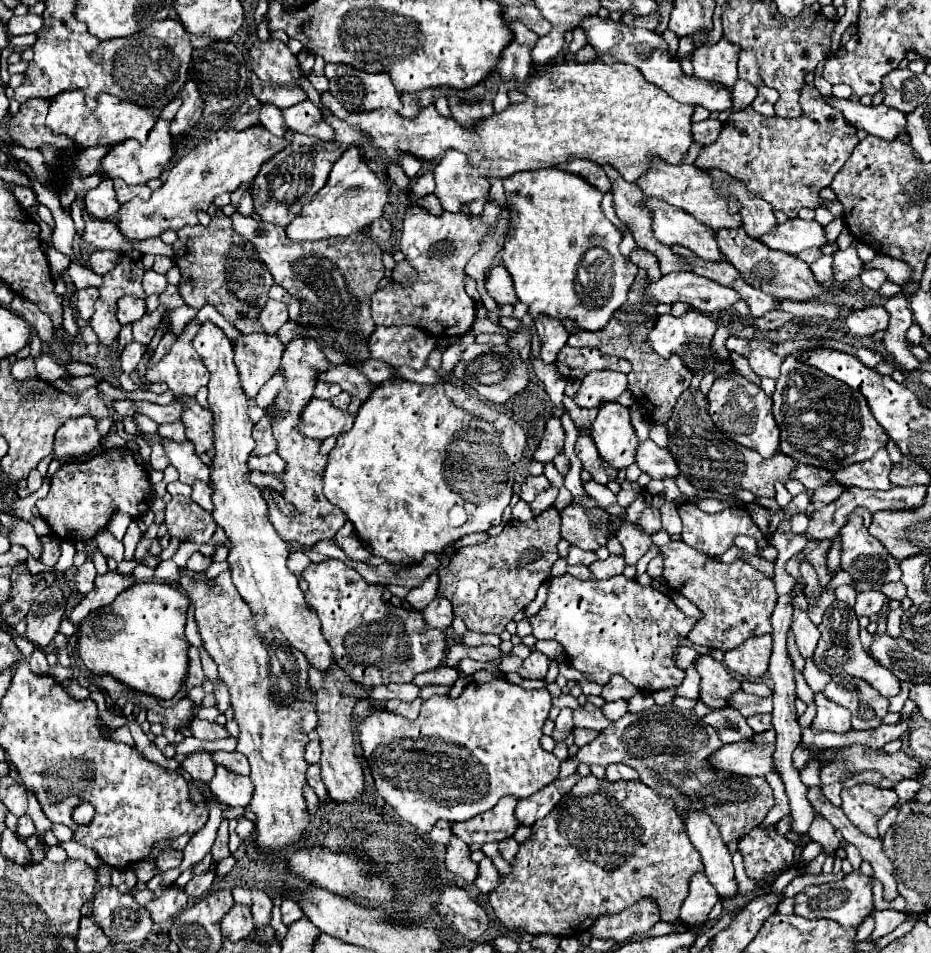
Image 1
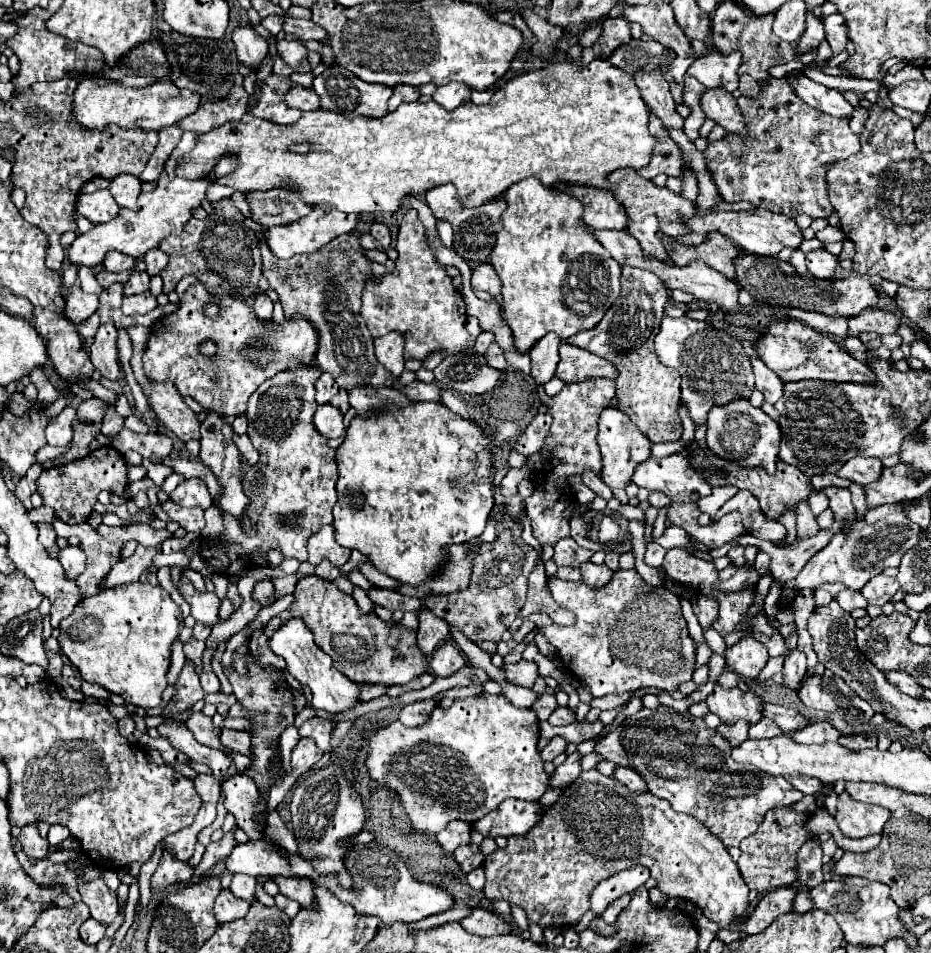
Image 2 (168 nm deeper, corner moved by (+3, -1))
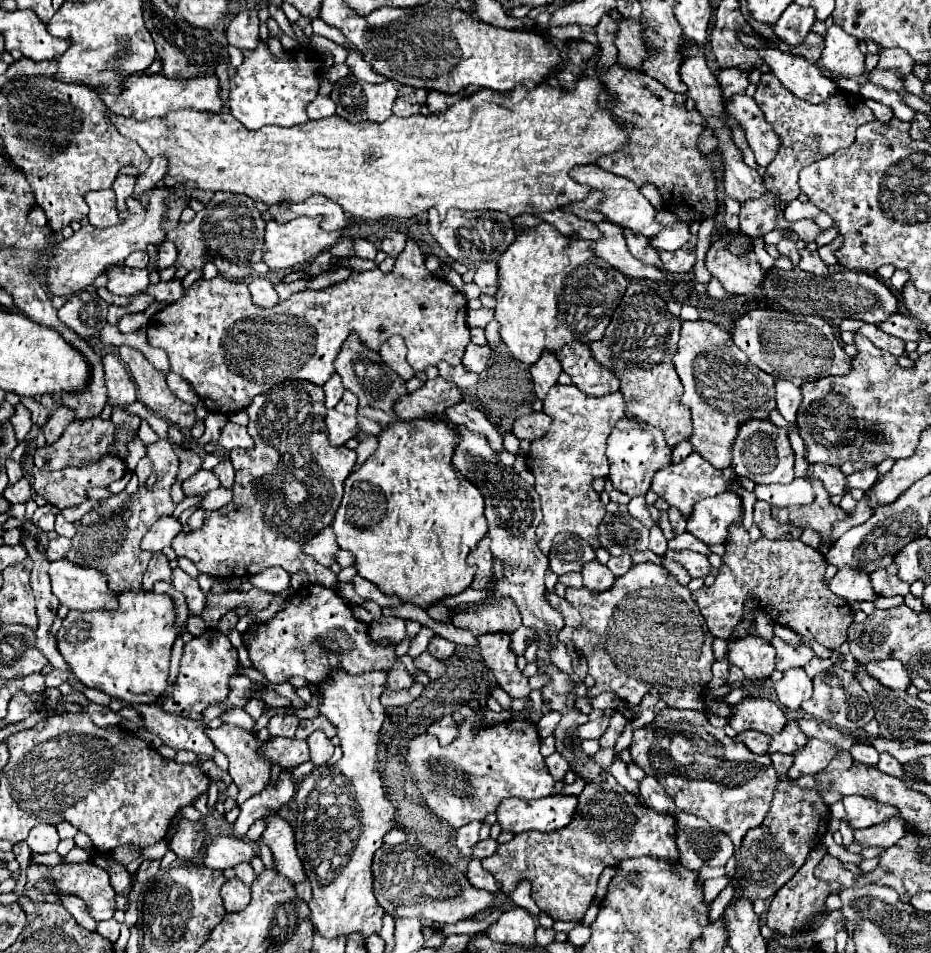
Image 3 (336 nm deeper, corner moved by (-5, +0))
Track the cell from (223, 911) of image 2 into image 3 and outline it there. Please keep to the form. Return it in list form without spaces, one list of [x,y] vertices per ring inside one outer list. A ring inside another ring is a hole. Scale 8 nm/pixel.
[[[230,879],[222,887],[222,899],[228,913],[238,913],[250,903],[250,887],[238,879]]]

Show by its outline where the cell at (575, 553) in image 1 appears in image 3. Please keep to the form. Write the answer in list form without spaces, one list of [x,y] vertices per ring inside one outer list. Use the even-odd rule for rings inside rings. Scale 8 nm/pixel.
[[[560,533],[554,537],[554,545],[550,549],[550,569],[556,575],[564,575],[570,571],[580,571],[586,561],[596,559],[596,553],[590,543],[574,533]]]

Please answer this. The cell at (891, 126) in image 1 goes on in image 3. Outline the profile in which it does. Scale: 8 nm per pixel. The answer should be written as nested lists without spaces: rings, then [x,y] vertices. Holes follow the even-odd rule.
[[[742,35],[740,41],[748,47],[758,49],[764,63],[782,81],[782,85],[786,89],[790,89],[796,97],[800,97],[808,103],[820,103],[820,101],[826,101],[826,97],[832,97],[834,93],[840,91],[840,87],[836,85],[836,81],[832,77],[822,75],[822,71],[816,65],[808,63],[806,59],[784,53],[784,51],[776,49],[774,45],[764,49],[764,45],[754,37]]]

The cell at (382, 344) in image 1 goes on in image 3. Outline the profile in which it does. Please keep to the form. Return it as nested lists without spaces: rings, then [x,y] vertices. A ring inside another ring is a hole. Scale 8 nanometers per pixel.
[[[394,335],[390,337],[386,343],[382,343],[380,347],[380,357],[382,361],[394,369],[402,379],[412,379],[414,377],[414,369],[408,365],[406,361],[406,343],[402,341],[402,337]]]

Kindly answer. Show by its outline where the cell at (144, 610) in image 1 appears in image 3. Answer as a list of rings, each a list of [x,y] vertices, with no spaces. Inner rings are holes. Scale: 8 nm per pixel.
[[[130,591],[118,593],[118,609],[112,611],[68,611],[58,633],[58,651],[74,671],[74,675],[92,689],[104,691],[106,695],[124,701],[126,705],[156,703],[168,685],[168,667],[170,667],[170,649],[178,637],[176,627],[176,605],[168,593],[154,591]]]

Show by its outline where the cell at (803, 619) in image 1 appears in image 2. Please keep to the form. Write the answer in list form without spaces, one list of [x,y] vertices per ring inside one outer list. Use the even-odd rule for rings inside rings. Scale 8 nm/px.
[[[798,650],[790,652],[784,660],[782,674],[784,674],[784,688],[798,690],[800,684],[804,682],[804,676],[806,676],[806,656]]]

